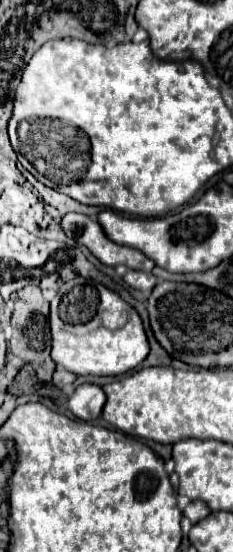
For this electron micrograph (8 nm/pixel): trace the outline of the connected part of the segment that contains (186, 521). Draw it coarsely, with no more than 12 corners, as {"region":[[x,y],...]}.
{"region":[[202,501],[189,503],[183,511],[182,533],[205,518],[207,510]]}

